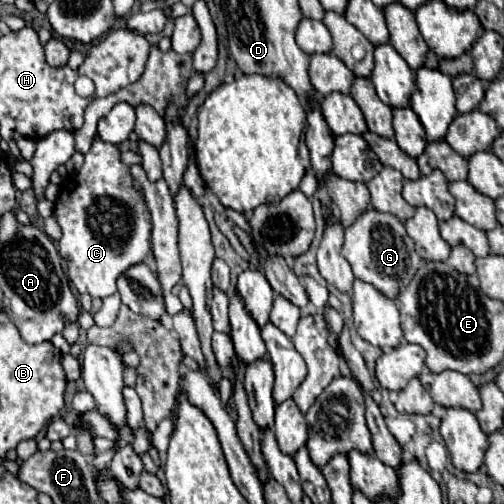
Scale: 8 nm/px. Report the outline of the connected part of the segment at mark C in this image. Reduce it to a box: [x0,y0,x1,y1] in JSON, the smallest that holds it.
[53,138,151,298]

